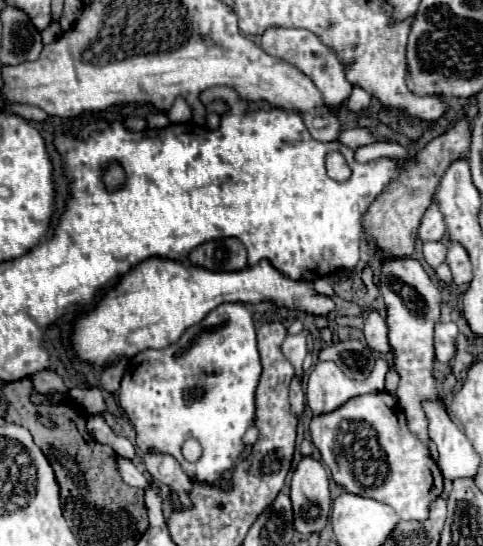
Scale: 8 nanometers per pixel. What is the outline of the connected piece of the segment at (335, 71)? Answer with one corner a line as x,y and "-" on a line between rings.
269,27
263,33
263,37
261,37
261,47
269,55
279,57
279,59
285,59
285,61
293,63
295,67
299,67
301,71
305,71
313,79
313,83
317,85
317,89
323,93
323,99
325,99
325,103
329,107
337,107
337,105
341,105
349,97
349,91
353,89
353,85
345,79
345,73
343,73
343,67
341,67
339,59
311,31

